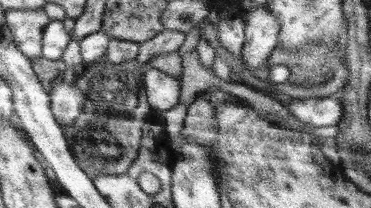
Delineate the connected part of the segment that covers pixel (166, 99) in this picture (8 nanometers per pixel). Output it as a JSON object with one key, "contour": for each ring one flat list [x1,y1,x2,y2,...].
{"contour":[[149,68,143,76,143,83,153,112,170,110,179,103,181,78,177,79,160,70]]}

